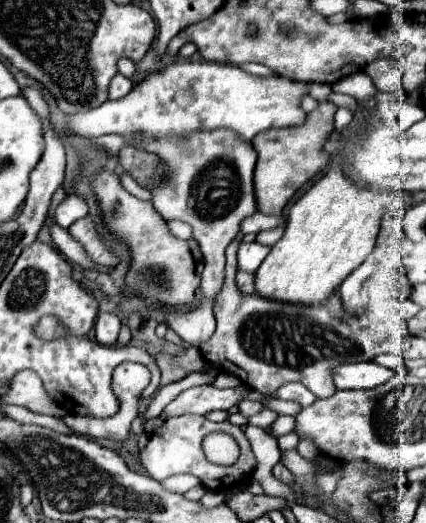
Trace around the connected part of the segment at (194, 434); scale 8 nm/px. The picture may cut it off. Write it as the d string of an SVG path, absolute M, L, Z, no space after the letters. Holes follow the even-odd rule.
M184 415L184 417L168 419L156 433L152 433L148 445L140 451L140 463L146 469L146 473L156 481L164 481L166 477L172 477L178 473L190 473L190 475L196 475L200 479L200 483L210 491L218 489L220 485L224 485L224 489L230 489L238 483L238 479L240 479L240 483L244 483L244 479L252 477L252 473L256 469L256 457L252 453L250 441L244 435L244 429L240 429L228 421L214 423L214 421L208 421L206 417L198 417L198 415L192 415L192 417ZM214 431L230 433L236 439L236 443L240 447L240 457L234 465L228 465L228 467L214 465L206 459L206 455L202 451L202 439Z

